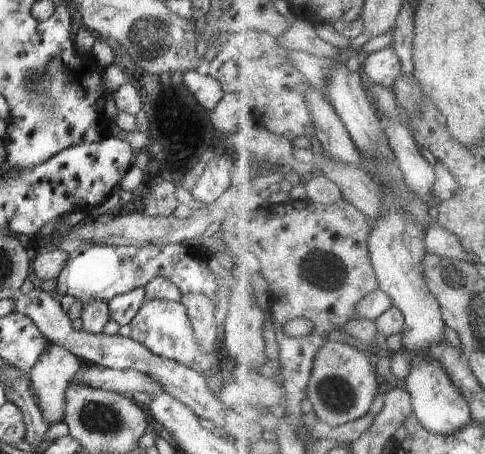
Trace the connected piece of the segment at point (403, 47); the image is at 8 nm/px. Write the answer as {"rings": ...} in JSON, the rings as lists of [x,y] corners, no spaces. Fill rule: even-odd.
{"rings":[[[411,3],[406,4],[394,30],[394,47],[403,60],[403,69],[406,75],[416,76],[415,65],[415,38],[417,35],[416,9]]]}

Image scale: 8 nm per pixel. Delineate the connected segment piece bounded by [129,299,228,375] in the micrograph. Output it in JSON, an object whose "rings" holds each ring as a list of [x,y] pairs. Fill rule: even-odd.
{"rings":[[[146,299],[138,314],[130,321],[131,332],[129,337],[144,345],[152,354],[174,359],[184,366],[199,373],[212,375],[228,368],[228,362],[219,348],[212,353],[206,353],[195,338],[190,317],[181,302]]]}

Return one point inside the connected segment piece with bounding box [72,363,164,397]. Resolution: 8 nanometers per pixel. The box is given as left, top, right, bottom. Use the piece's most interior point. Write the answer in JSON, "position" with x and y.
{"position":[127,381]}

